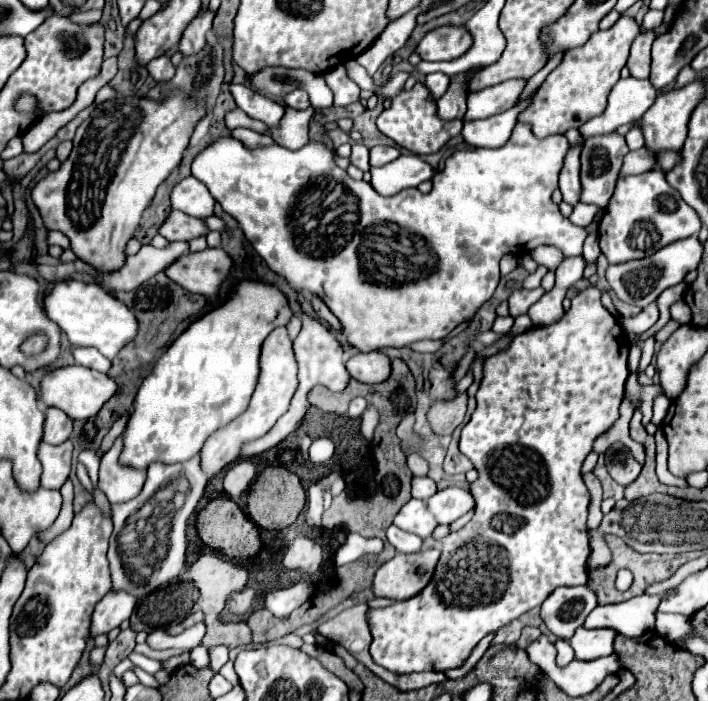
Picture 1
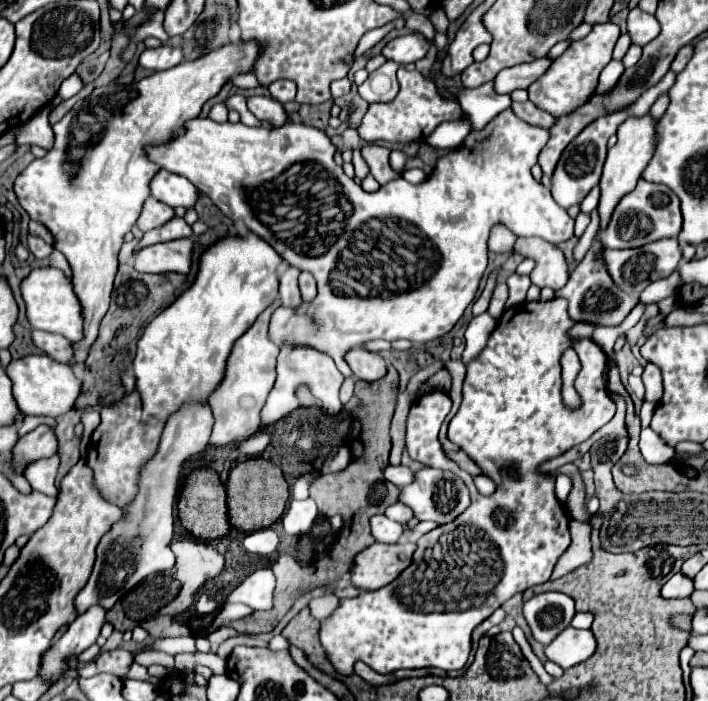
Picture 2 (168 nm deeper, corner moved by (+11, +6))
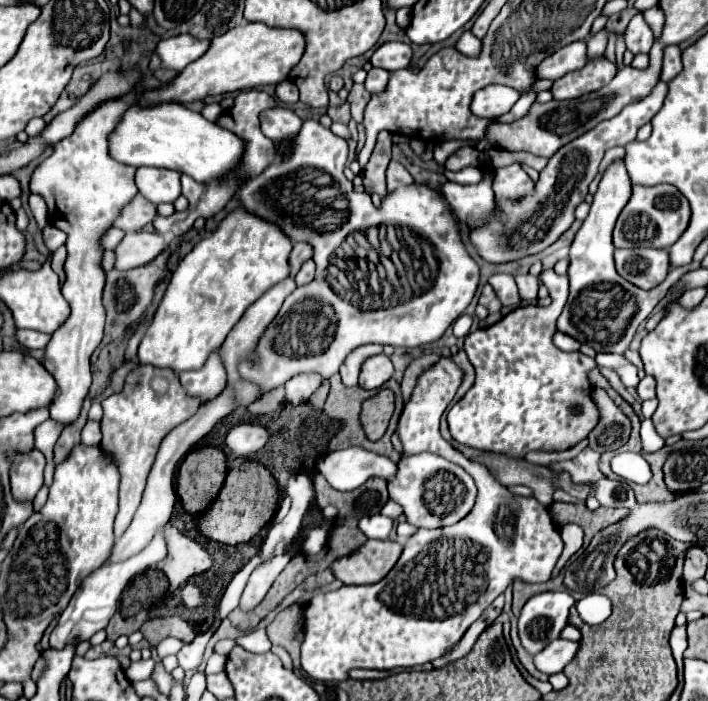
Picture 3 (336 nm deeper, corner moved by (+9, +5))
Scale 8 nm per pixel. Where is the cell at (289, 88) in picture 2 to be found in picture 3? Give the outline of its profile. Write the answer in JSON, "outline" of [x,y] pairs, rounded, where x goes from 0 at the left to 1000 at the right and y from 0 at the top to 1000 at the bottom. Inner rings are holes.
{"outline":[[[400,116],[391,121],[391,138],[400,147],[419,147],[422,144],[422,127],[411,116]]]}

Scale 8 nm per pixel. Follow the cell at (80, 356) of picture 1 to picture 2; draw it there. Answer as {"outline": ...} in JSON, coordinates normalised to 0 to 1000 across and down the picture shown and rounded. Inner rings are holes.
{"outline":[[[47,471],[44,482],[47,482],[49,494],[55,494],[58,499],[64,499],[75,514],[89,516],[89,519],[100,519],[103,516],[103,511],[106,511],[103,488],[95,485],[92,479],[69,476],[69,474],[58,474],[58,471]]]}

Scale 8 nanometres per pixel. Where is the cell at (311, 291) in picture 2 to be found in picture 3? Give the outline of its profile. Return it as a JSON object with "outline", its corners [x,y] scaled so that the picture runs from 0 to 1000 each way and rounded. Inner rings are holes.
{"outline":[[[434,369],[434,372],[425,378],[422,389],[417,392],[417,404],[419,404],[419,407],[431,407],[431,404],[436,404],[436,401],[442,398],[442,392],[445,392],[445,375],[442,375],[442,369]]]}

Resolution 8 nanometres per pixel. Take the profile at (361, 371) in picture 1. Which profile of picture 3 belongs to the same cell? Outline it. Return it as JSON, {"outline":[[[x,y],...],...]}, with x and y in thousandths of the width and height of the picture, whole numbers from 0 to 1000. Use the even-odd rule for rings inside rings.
{"outline":[[[530,506],[513,518],[507,549],[513,555],[535,555],[544,544],[555,538],[555,518],[547,506]]]}

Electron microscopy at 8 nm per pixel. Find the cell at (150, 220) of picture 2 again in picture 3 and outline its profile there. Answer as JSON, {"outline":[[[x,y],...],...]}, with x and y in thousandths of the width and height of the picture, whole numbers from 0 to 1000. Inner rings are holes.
{"outline":[[[191,278],[168,304],[168,310],[160,315],[160,324],[185,332],[185,330],[196,330],[202,327],[202,321],[213,318],[219,310],[219,292],[208,290],[208,284],[202,284],[202,278]]]}

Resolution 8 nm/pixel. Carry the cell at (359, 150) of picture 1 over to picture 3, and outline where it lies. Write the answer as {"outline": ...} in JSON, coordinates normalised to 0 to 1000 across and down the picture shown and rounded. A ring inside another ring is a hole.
{"outline":[[[538,187],[532,193],[532,207],[527,213],[527,221],[510,244],[510,255],[513,255],[513,267],[516,267],[518,278],[524,278],[524,275],[532,275],[535,281],[549,278],[547,264],[544,264],[544,244],[552,230],[552,207],[555,207],[552,195],[555,193],[549,187]]]}

